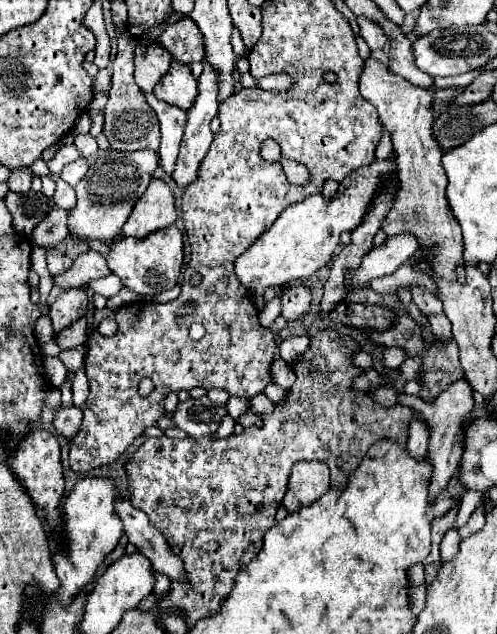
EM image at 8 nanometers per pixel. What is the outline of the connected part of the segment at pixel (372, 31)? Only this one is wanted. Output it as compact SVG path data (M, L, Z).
M359 17L357 21L359 21L359 27L361 27L361 37L367 41L371 51L377 51L377 49L385 47L387 39L385 39L381 27L377 27L373 21L367 21L365 17Z

